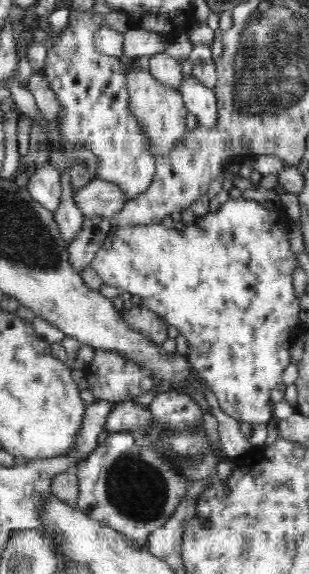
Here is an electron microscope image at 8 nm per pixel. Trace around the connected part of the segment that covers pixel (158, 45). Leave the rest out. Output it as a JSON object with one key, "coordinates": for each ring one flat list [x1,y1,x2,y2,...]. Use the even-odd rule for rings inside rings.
{"coordinates":[[124,29,123,32,123,55,138,59,142,55,161,54,168,47,166,35,153,33,146,29]]}

